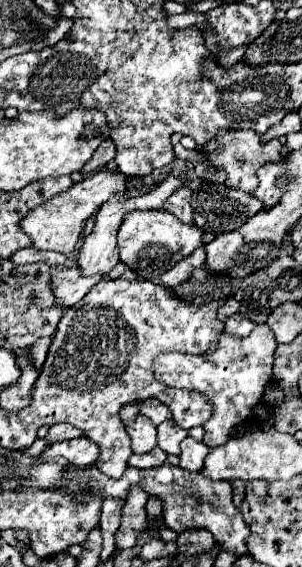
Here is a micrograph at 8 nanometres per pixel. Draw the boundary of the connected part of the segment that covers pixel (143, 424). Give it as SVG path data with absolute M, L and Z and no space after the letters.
M137 416L137 420L133 424L129 424L125 428L129 432L129 438L131 438L131 450L135 454L145 454L145 452L151 452L157 442L155 442L155 436L157 436L157 430L153 424L149 424L149 420L145 420L145 416Z

